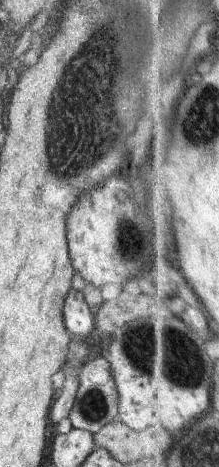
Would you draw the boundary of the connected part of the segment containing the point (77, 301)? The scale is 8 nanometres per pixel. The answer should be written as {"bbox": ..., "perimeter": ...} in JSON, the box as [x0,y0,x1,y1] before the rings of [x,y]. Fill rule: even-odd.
{"bbox":[63,287,94,340],"perimeter":[[[71,287],[65,296],[63,304],[63,324],[69,334],[75,339],[84,340],[94,329],[94,312],[90,311],[83,299],[82,292],[77,292]]]}

